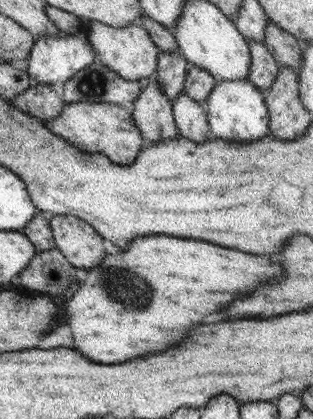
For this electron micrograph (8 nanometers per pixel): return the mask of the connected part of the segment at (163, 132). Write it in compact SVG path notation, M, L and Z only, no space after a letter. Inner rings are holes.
M155 75L149 77L145 83L145 90L140 93L139 99L134 101L132 117L136 126L143 138L151 144L176 140L180 129L176 125L172 100L164 93Z

